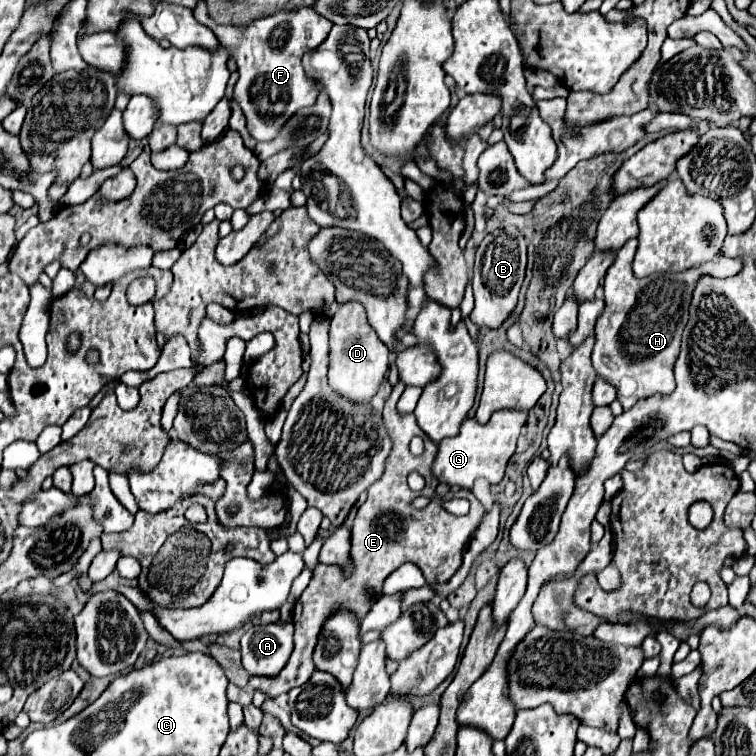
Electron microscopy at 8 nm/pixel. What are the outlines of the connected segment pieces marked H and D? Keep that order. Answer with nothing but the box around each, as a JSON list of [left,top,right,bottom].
[[592,239,742,409],[330,301,390,403]]

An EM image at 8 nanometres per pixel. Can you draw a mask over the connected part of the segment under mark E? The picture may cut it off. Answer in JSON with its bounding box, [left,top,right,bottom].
[248,383,484,697]

